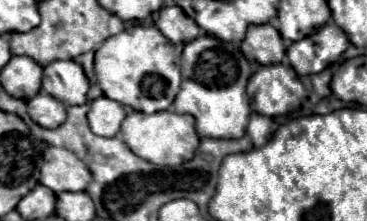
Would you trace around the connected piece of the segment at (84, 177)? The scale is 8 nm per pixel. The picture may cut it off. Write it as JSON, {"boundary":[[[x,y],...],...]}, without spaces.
{"boundary":[[[46,147],[40,167],[40,183],[54,193],[60,191],[86,191],[92,173],[86,163],[64,147]]]}

